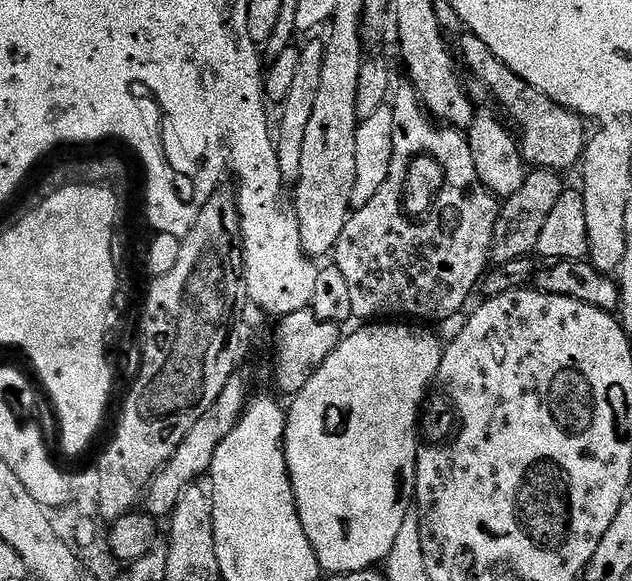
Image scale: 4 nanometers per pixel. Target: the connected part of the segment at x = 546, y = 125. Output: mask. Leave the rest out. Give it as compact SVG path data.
M471 33L459 36L462 63L472 70L477 83L483 83L487 87L489 96L500 102L500 107L516 122L518 132L519 149L523 155L525 164L532 169L543 169L564 173L567 167L572 167L581 162L586 146L586 134L584 135L585 120L576 112L558 105L550 97L546 97L538 89L534 89L510 65L506 65L494 53L490 53L490 45L482 41L482 37Z

